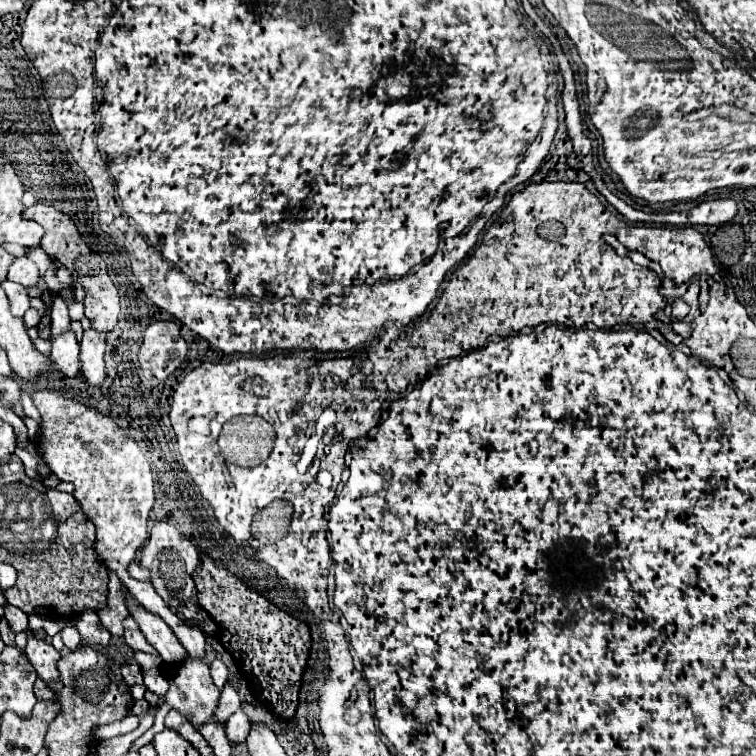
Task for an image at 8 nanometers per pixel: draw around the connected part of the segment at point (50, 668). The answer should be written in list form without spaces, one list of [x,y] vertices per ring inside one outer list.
[[[28,632],[28,644],[24,648],[30,664],[36,668],[38,676],[50,684],[50,682],[58,682],[60,680],[60,672],[56,668],[56,662],[60,660],[60,654],[58,650],[54,650],[54,646],[46,644],[44,640],[38,640],[34,638],[30,632]]]

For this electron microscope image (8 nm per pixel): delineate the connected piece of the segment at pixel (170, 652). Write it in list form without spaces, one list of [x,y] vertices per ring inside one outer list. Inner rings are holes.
[[[128,600],[128,610],[132,612],[134,620],[138,620],[138,626],[142,628],[144,636],[158,650],[158,654],[162,656],[162,660],[166,664],[176,666],[176,664],[182,664],[188,658],[180,640],[176,638],[172,628],[166,626],[166,622],[160,616],[154,616],[152,612],[146,612],[146,608],[142,608],[134,600]]]

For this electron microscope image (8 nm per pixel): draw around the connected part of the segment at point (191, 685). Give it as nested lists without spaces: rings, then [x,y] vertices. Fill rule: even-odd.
[[[186,660],[186,664],[178,670],[176,678],[170,682],[170,690],[166,692],[166,702],[162,704],[162,708],[156,710],[153,726],[133,743],[130,751],[138,751],[142,746],[151,743],[155,735],[165,729],[163,721],[170,708],[176,708],[182,714],[190,716],[194,728],[200,728],[208,718],[212,718],[212,714],[218,706],[218,700],[220,700],[220,688],[216,688],[216,684],[212,682],[208,666],[200,660]]]

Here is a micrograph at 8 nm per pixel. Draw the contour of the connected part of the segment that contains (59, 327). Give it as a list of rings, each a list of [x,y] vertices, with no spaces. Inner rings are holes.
[[[60,296],[54,298],[52,304],[52,336],[60,336],[70,330],[70,318],[68,318],[68,308]]]

